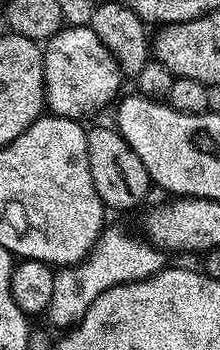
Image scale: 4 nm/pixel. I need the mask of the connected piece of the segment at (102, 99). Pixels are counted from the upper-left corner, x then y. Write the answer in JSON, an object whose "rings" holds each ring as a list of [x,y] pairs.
{"rings":[[[88,25],[62,27],[58,35],[52,35],[44,44],[43,54],[45,102],[52,114],[81,121],[84,120],[84,115],[93,115],[118,98],[117,90],[123,82],[121,66],[117,64],[115,57],[111,57],[107,45],[103,45],[99,37],[95,37]]]}

